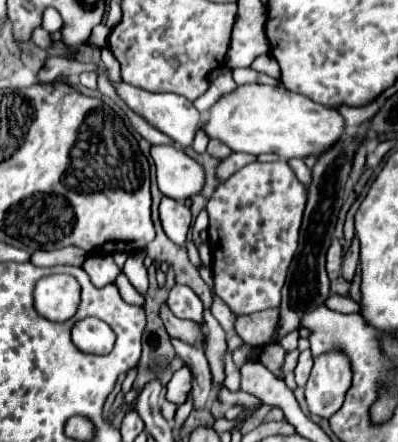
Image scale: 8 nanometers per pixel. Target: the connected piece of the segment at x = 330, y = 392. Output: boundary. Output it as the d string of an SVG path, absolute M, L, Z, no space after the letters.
M330 350L314 358L306 382L306 402L312 414L330 418L340 410L348 388L352 386L352 364L342 350Z

